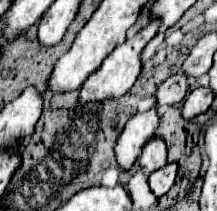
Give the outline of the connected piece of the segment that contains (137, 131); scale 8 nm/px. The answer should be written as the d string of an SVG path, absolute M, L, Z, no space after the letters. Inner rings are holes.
M153 106L145 112L135 112L131 116L131 120L125 124L125 128L117 140L117 146L115 146L117 162L123 170L129 170L133 166L143 144L147 144L155 136L159 122L161 122L161 118L157 112L157 106Z

